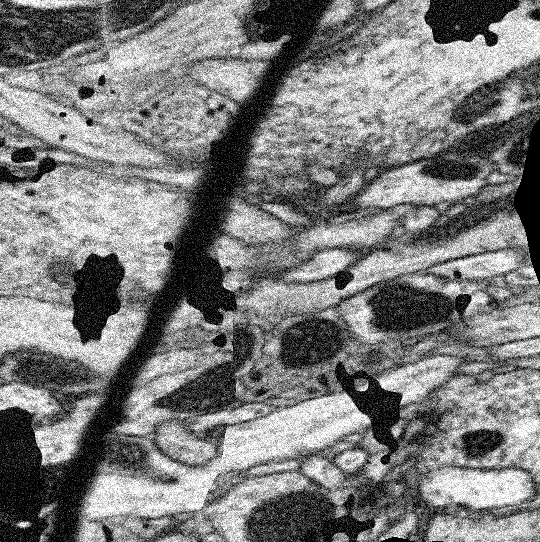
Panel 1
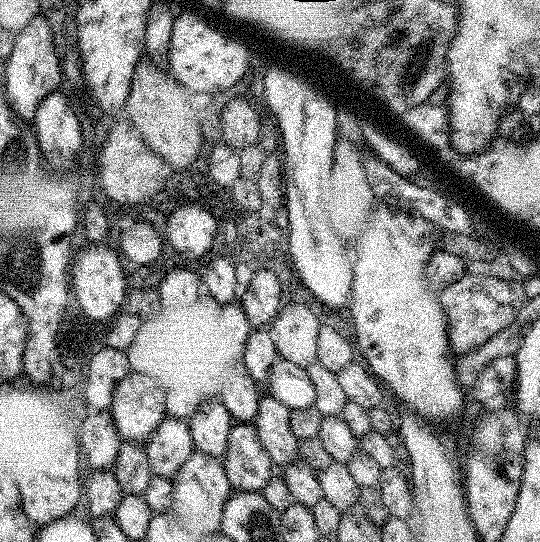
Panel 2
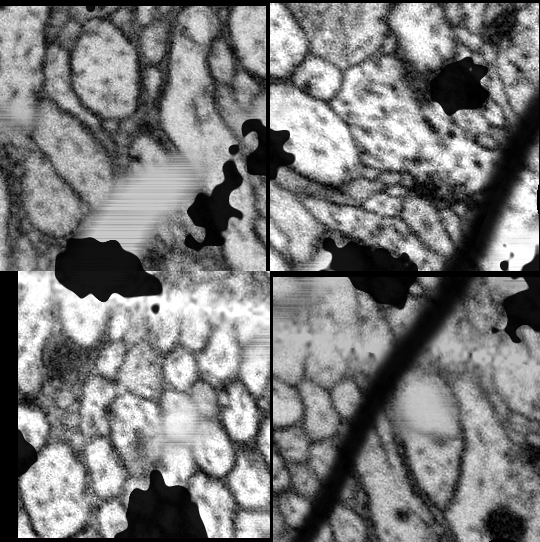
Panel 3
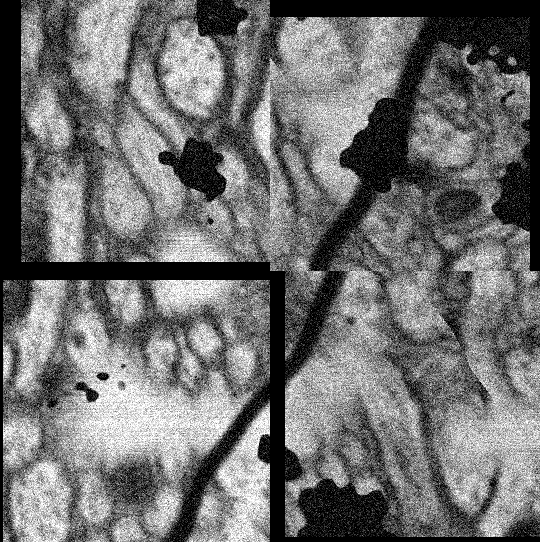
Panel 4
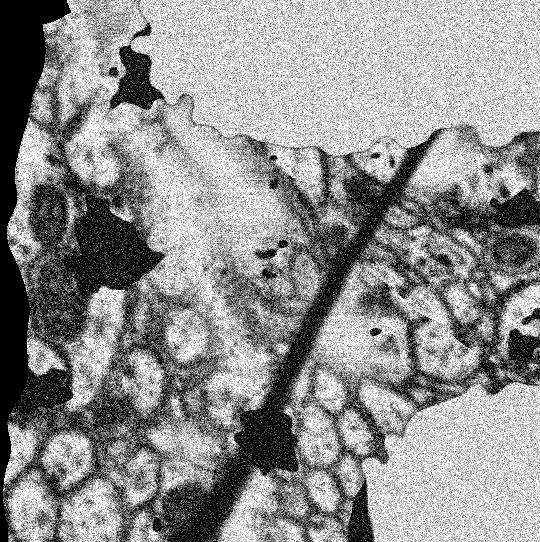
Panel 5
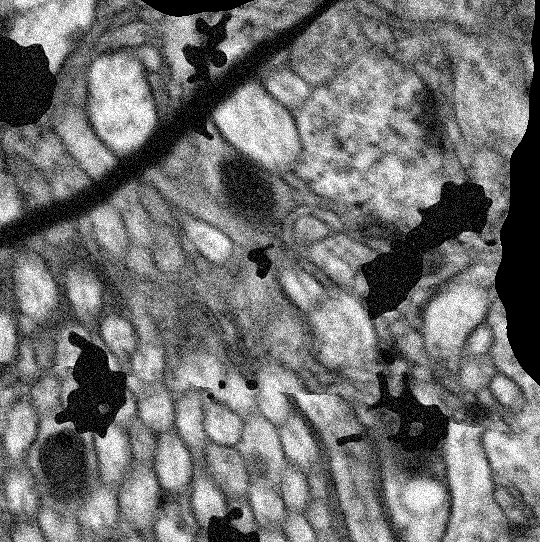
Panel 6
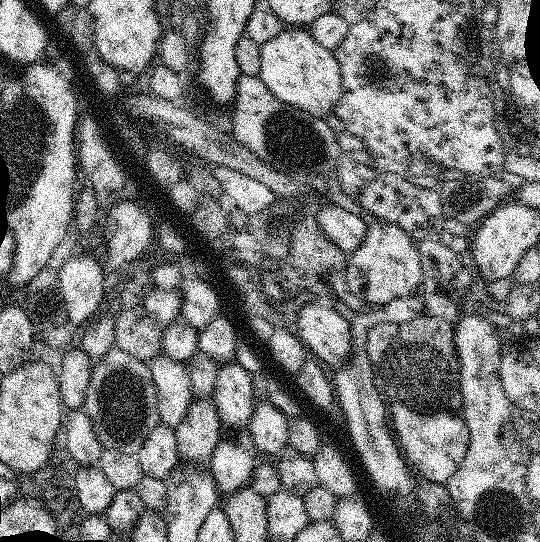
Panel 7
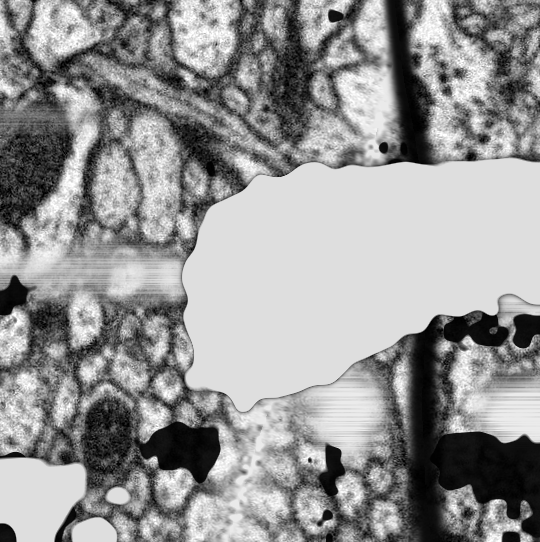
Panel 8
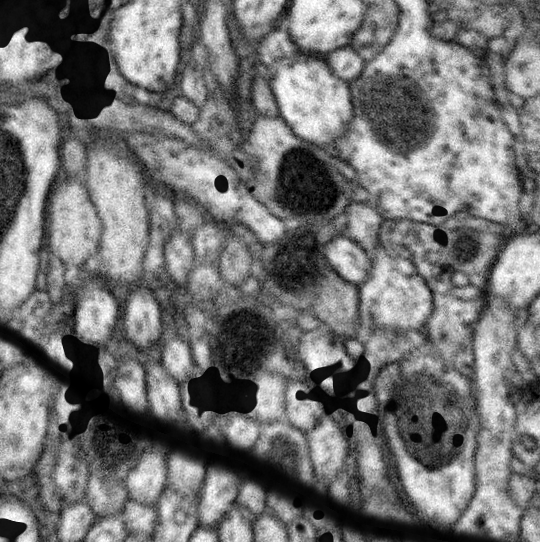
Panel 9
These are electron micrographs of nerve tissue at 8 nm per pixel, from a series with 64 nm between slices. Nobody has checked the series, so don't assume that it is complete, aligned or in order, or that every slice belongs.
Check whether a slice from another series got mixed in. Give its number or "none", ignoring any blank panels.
1

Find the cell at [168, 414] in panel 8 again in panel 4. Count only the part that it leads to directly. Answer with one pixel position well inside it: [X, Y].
[175, 453]

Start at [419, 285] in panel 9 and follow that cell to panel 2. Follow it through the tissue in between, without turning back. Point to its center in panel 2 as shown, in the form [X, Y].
[482, 308]

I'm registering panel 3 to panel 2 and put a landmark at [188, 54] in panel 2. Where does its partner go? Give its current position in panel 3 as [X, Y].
[87, 81]

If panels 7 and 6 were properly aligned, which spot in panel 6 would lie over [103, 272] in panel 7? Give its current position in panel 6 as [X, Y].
[17, 335]

